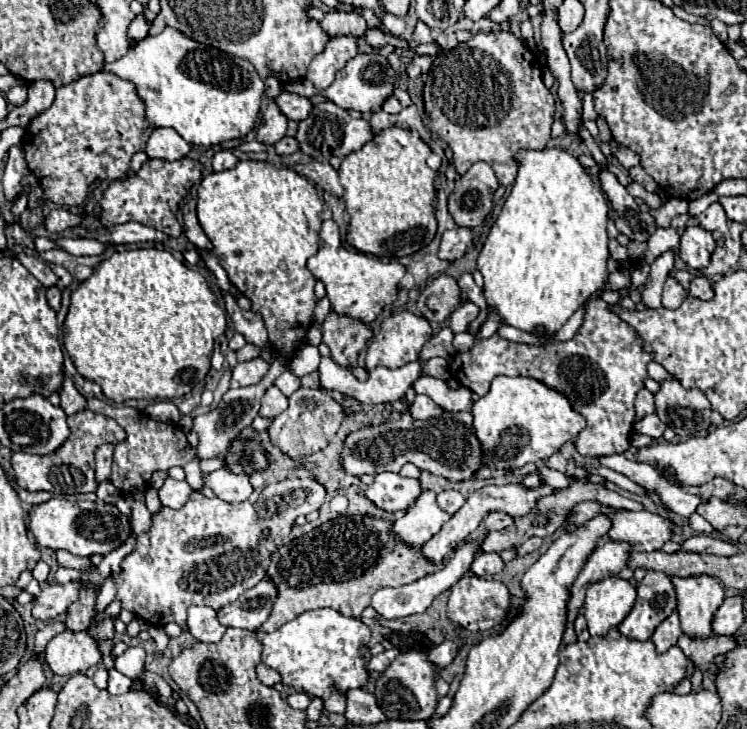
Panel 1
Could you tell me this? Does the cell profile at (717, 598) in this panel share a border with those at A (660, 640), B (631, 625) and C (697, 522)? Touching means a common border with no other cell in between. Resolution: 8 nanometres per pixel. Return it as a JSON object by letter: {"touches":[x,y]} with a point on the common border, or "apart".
{"A":{"touches":[679,620]},"B":{"touches":[675,591]},"C":"apart"}

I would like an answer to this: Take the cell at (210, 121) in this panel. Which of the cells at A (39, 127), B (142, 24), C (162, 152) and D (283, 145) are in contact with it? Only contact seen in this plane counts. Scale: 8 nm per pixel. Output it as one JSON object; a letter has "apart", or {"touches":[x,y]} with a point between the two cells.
{"A":{"touches":[136,90]},"B":{"touches":[140,41]},"C":{"touches":[175,131]},"D":"apart"}

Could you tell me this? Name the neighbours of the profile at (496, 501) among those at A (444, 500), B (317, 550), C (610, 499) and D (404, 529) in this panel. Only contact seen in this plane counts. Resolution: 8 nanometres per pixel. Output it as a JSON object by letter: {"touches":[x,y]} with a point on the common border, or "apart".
{"A":{"touches":[460,507]},"B":{"touches":[427,558]},"C":{"touches":[536,505]},"D":{"touches":[438,531]}}

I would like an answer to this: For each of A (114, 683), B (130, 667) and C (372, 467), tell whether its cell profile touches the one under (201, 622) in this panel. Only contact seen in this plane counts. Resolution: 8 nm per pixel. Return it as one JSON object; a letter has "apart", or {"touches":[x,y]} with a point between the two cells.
{"A":"apart","B":"apart","C":"apart"}

